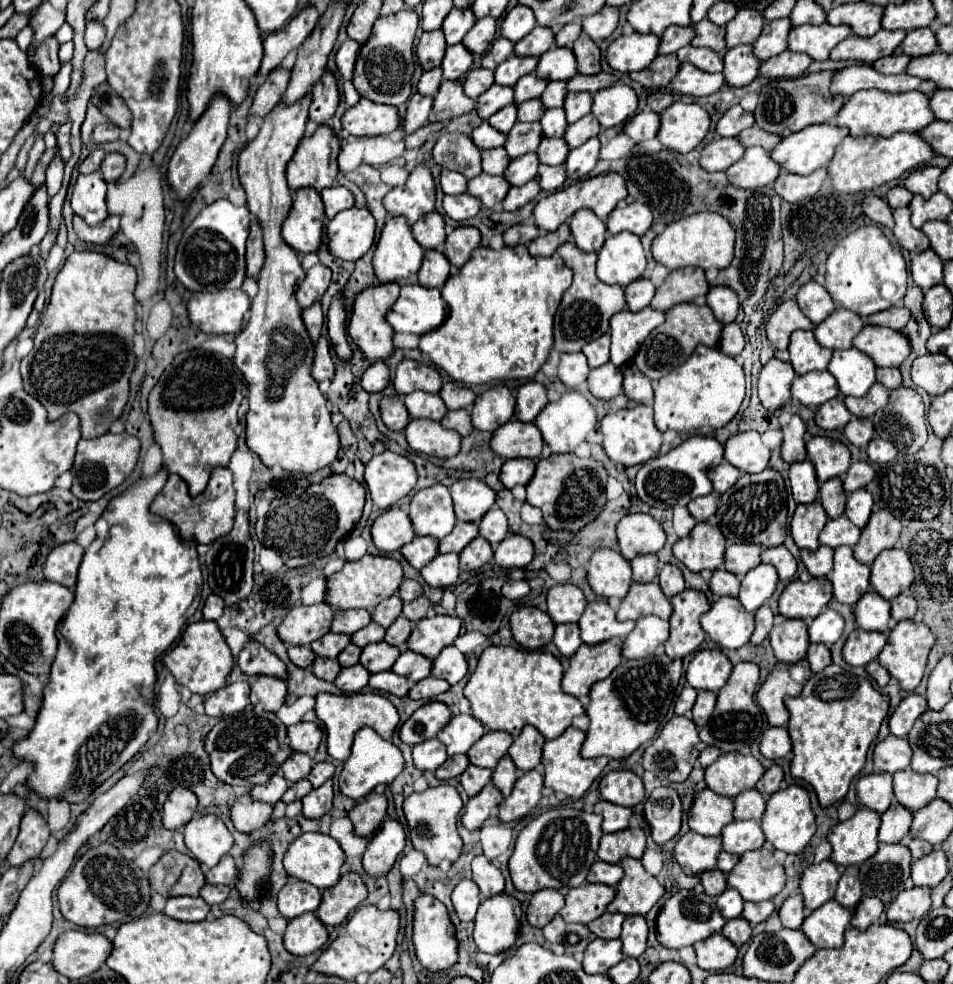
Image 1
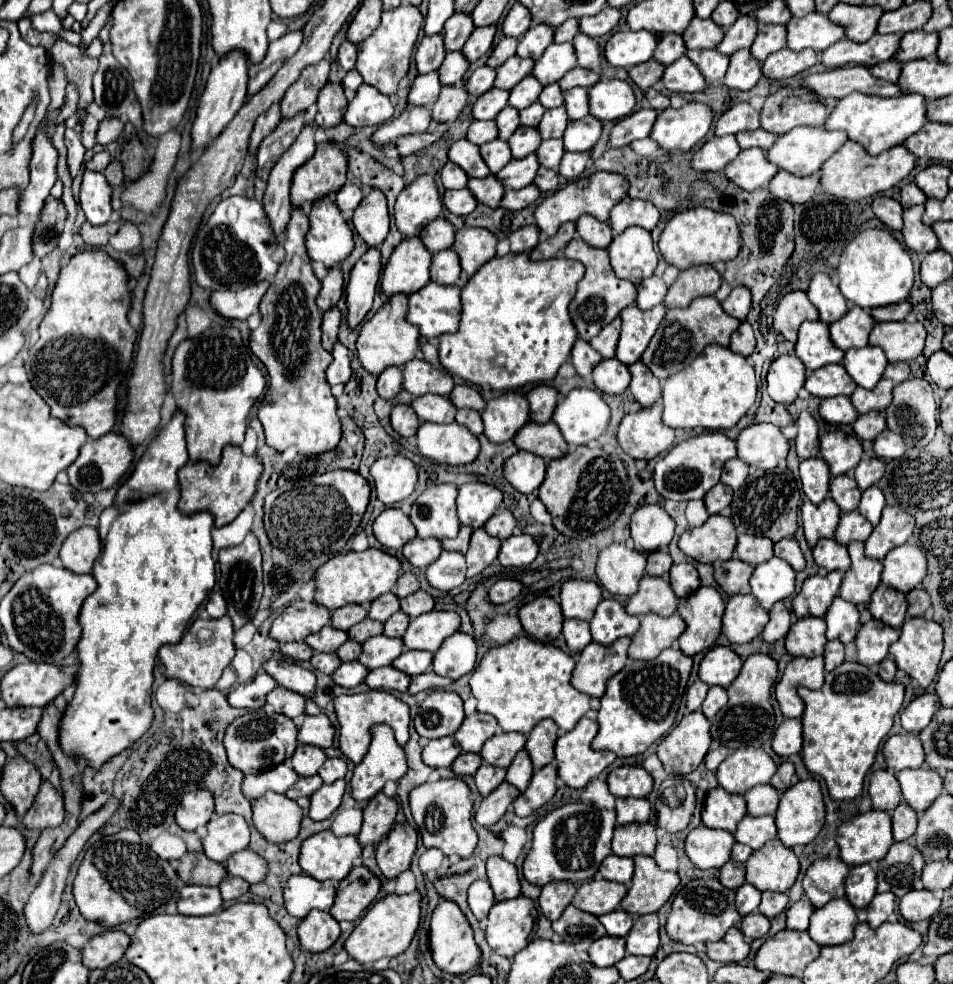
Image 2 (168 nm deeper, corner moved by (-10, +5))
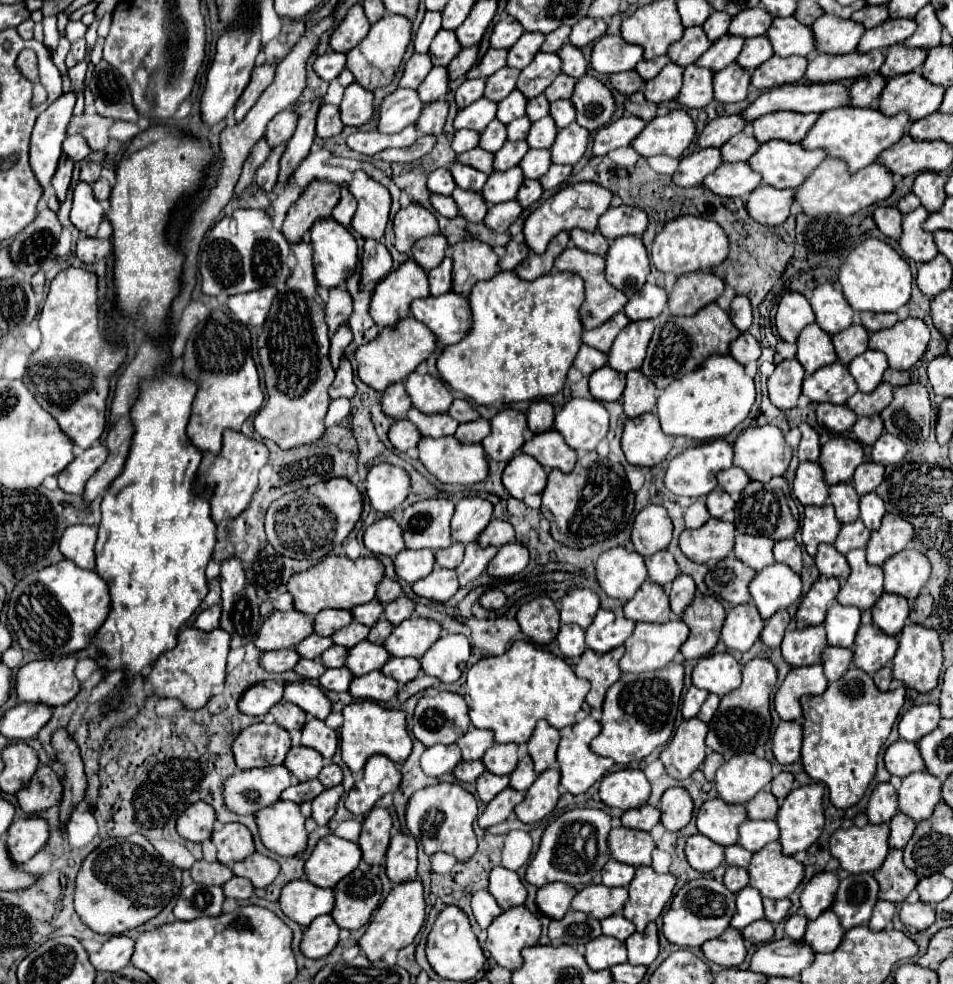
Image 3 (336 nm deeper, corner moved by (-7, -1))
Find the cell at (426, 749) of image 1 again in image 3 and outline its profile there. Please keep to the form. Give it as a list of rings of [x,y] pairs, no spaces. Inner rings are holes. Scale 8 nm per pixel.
[[[436,744],[436,746],[430,746],[424,754],[422,754],[422,770],[424,774],[428,776],[442,776],[442,774],[448,774],[454,770],[454,766],[462,760],[462,754],[460,754],[460,748],[456,744],[450,744],[450,746],[444,746],[444,744]]]

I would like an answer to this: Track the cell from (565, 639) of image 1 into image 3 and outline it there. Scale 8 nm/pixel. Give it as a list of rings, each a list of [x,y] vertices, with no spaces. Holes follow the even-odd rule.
[[[568,624],[562,626],[558,632],[558,644],[564,656],[568,658],[578,658],[582,656],[582,652],[586,650],[586,642],[584,642],[584,630],[576,624]]]

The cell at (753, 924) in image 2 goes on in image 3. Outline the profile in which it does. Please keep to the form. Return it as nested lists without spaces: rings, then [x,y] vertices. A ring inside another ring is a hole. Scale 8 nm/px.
[[[756,920],[752,924],[748,924],[744,930],[742,930],[742,936],[750,942],[750,944],[764,944],[768,940],[772,940],[774,936],[774,926],[768,922],[768,920]]]

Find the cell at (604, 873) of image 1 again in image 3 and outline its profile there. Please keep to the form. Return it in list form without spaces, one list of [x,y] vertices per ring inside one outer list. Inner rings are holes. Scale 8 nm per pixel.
[[[608,860],[602,870],[602,884],[604,886],[628,886],[634,878],[634,872],[636,872],[634,866]]]

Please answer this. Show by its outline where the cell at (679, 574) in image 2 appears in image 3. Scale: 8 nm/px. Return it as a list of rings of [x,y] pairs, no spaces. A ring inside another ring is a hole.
[[[680,574],[674,582],[672,582],[672,590],[670,590],[670,608],[676,616],[680,616],[686,606],[692,602],[696,594],[696,584],[690,576],[686,574]]]

